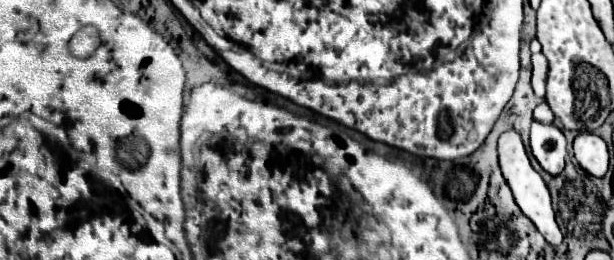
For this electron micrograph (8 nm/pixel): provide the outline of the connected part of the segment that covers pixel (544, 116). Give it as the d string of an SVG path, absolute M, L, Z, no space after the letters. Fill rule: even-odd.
M542 101L540 105L536 105L534 117L536 117L536 121L540 121L540 123L552 123L552 121L554 121L554 115L552 115L552 111L550 111L550 107L548 107L546 101Z

